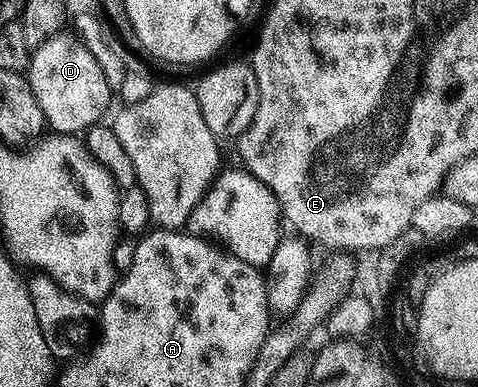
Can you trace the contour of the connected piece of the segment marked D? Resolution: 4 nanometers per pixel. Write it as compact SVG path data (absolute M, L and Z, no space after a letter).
M71 31L53 35L35 48L25 76L41 107L44 122L56 133L79 135L100 124L111 97L113 101L113 91L105 83L105 75L101 75L101 63L93 59L93 51L85 47L83 38Z

